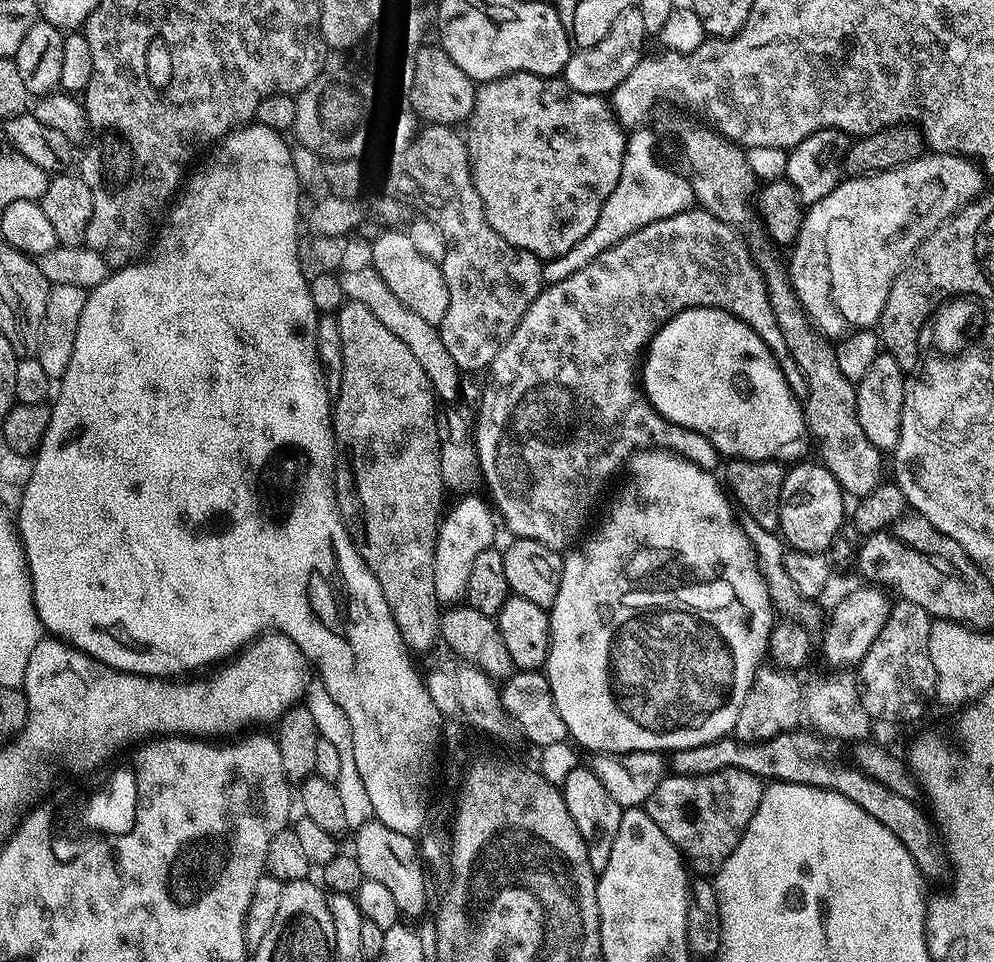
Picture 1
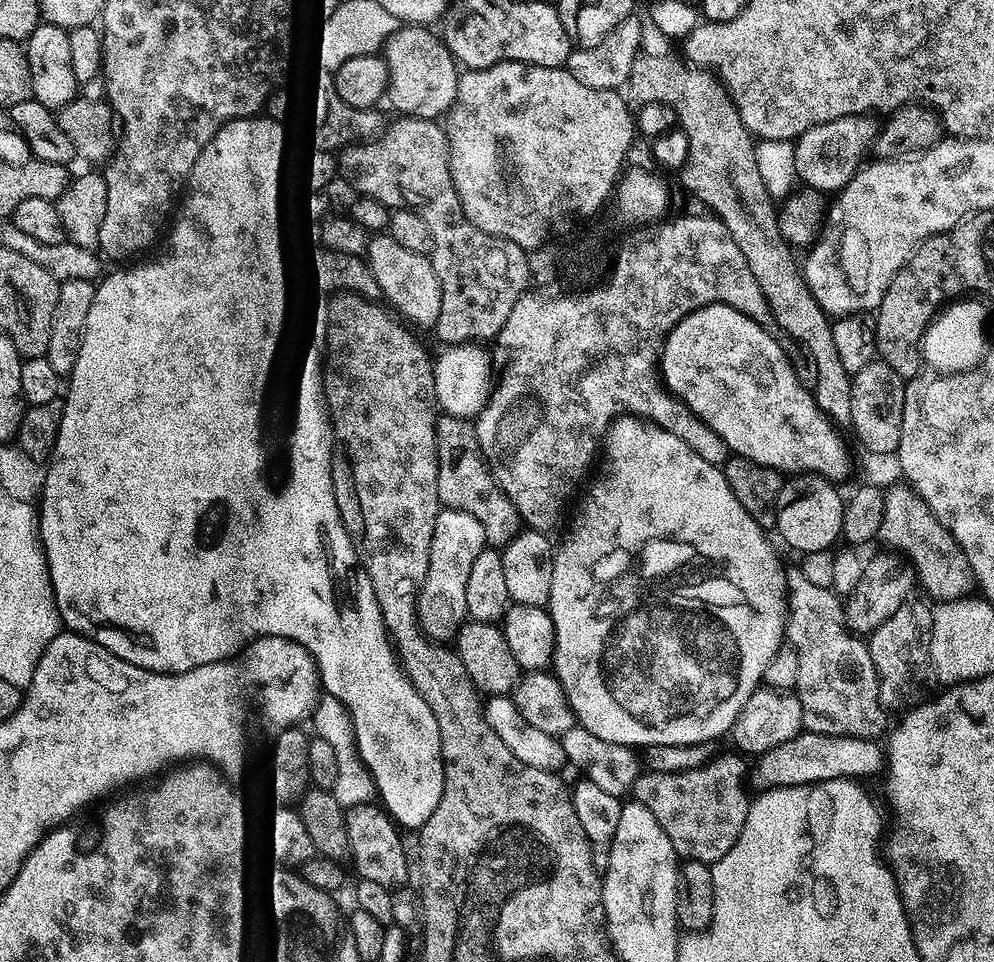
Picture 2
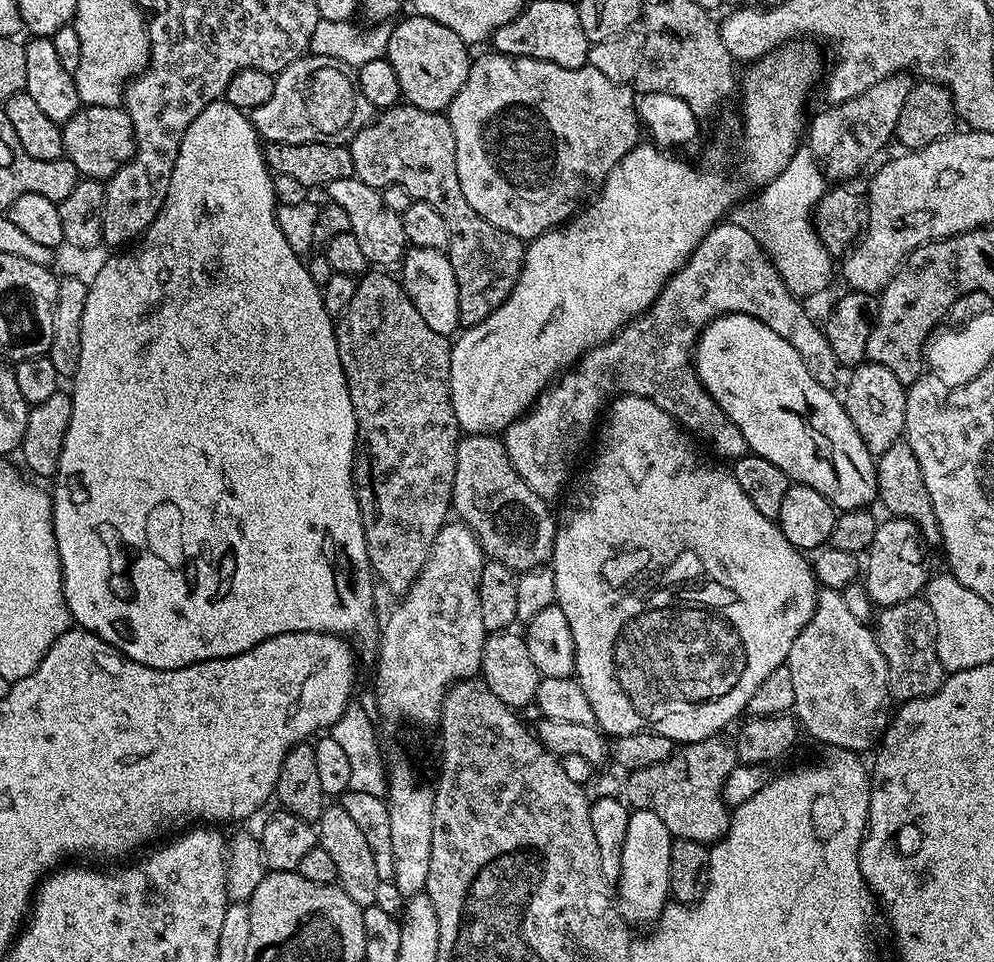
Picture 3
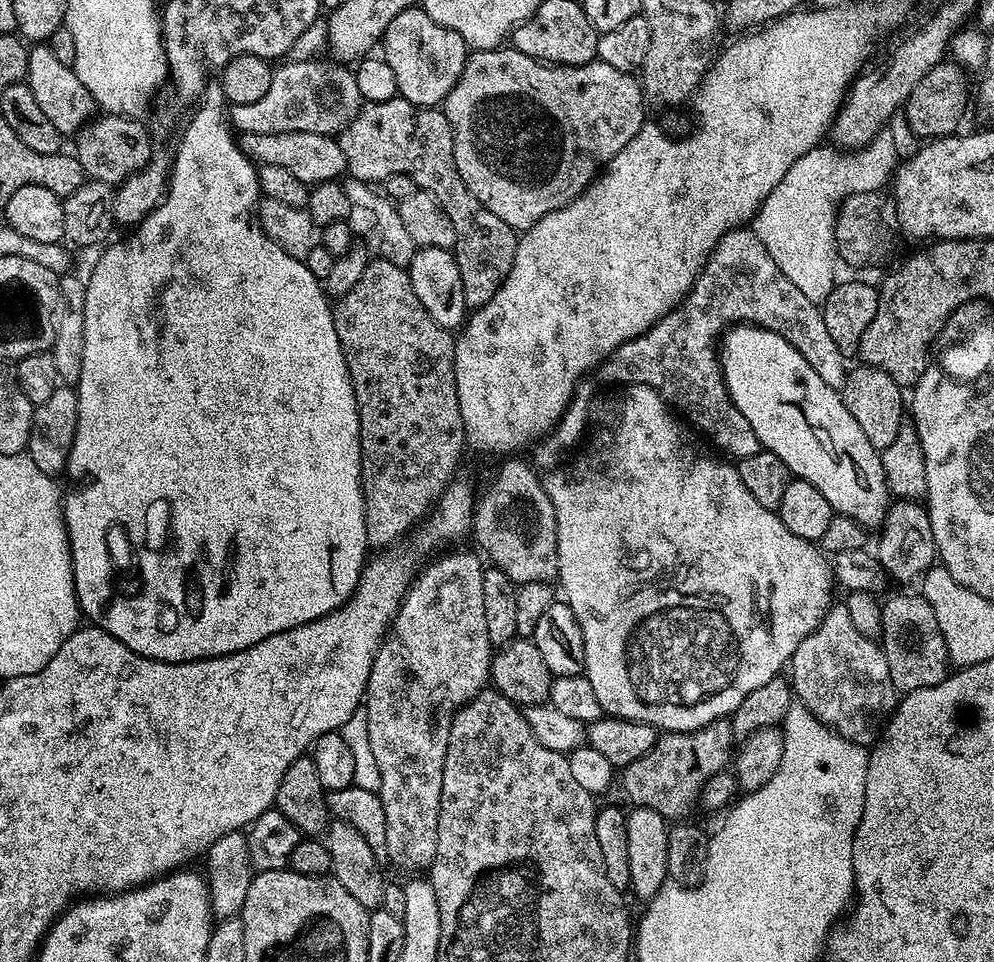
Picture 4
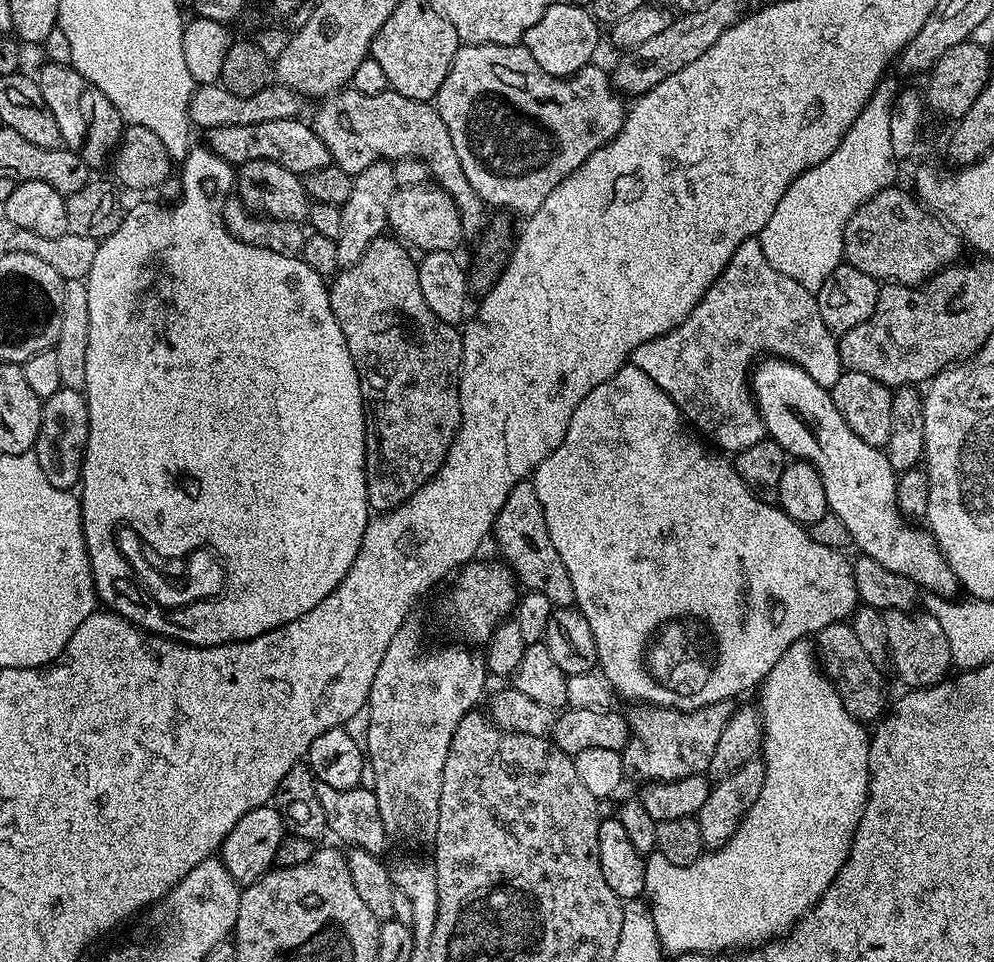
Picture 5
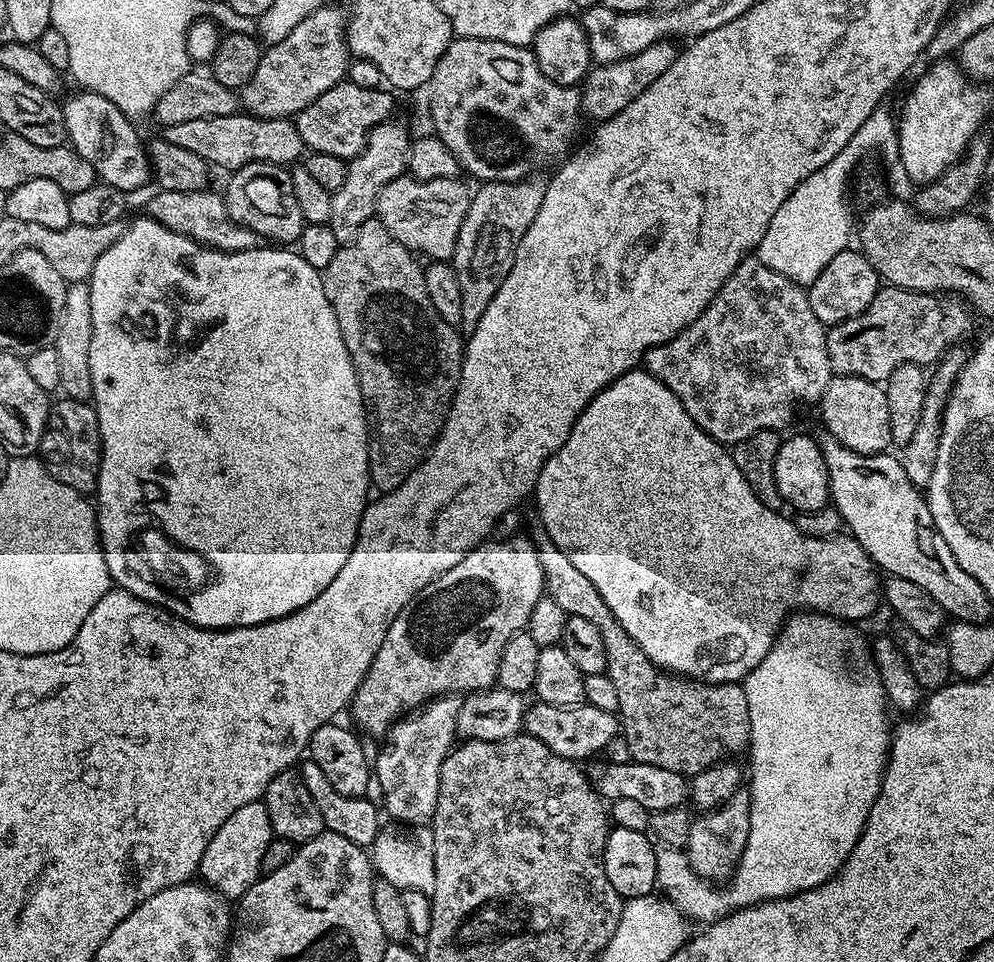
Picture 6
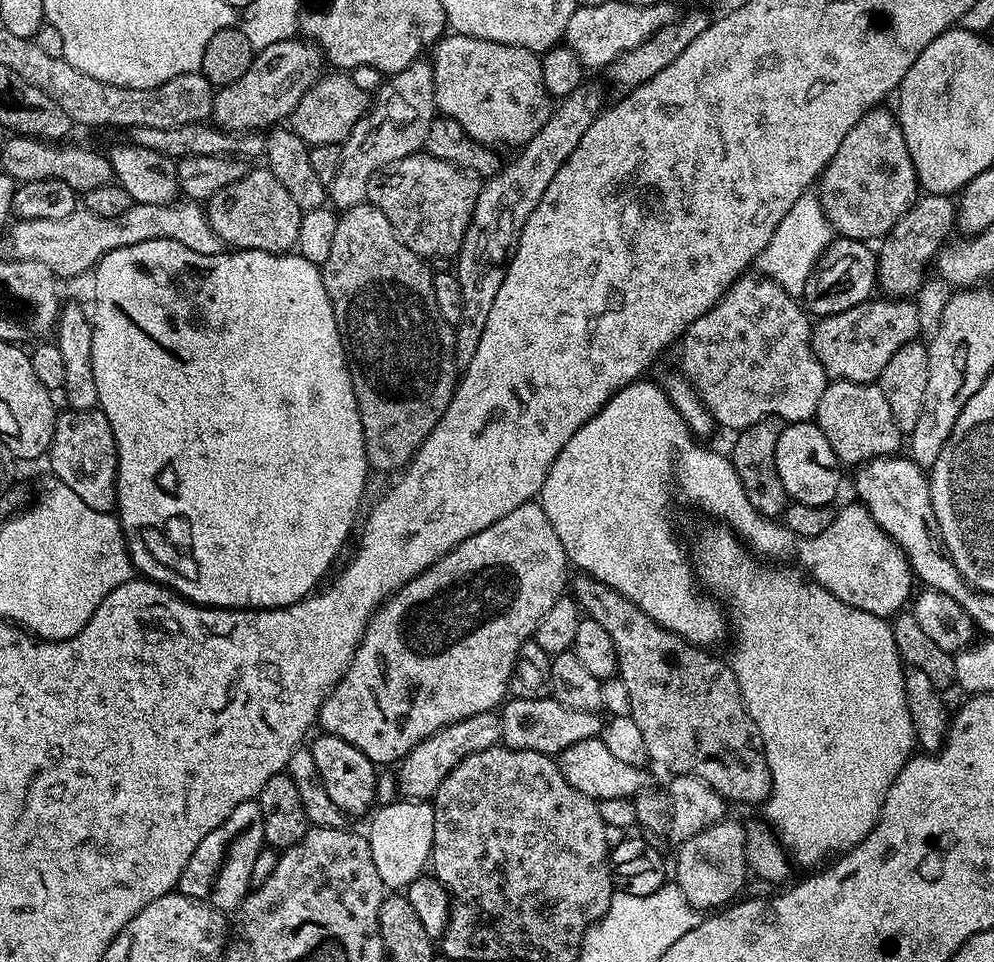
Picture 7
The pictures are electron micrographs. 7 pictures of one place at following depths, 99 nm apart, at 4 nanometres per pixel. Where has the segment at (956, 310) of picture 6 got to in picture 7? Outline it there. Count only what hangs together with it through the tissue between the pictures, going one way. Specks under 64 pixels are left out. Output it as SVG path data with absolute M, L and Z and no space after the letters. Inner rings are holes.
M869 298L850 310L842 310L833 316L819 317L812 325L812 349L822 362L824 372L833 381L849 380L855 384L870 384L879 381L882 370L886 370L886 362L894 358L902 346L913 343L920 332L920 312L908 298Z

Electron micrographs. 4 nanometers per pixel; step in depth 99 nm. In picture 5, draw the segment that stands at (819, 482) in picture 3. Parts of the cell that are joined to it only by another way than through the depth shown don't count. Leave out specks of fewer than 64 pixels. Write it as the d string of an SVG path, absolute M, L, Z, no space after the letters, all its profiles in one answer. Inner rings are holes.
M764 358L751 369L750 392L751 395L752 392L756 395L756 408L760 411L757 413L759 419L764 422L767 435L771 437L771 439L776 440L778 446L782 446L789 457L798 460L806 460L816 467L818 474L822 478L822 486L826 490L826 502L828 503L829 509L835 516L842 518L842 522L846 522L846 530L850 530L850 534L854 538L855 547L860 547L859 551L863 553L863 555L874 558L875 560L880 560L882 566L886 566L886 570L894 570L894 574L902 574L906 578L910 578L916 585L923 589L923 591L925 588L925 590L928 591L928 594L931 594L932 596L946 596L952 598L961 591L960 580L954 574L954 570L950 570L950 562L946 562L946 558L942 554L942 550L938 546L938 542L932 536L932 533L924 526L915 528L915 526L912 525L915 523L909 522L904 513L901 512L898 502L896 501L896 477L898 473L890 466L888 457L884 455L881 449L870 446L866 442L862 442L862 438L858 438L854 434L854 430L850 430L850 426L846 426L842 414L838 414L838 406L834 406L832 393L829 389L818 386L818 382L814 382L814 378L810 378L810 374L806 374L806 370L802 370L797 364L792 364L789 360Z

